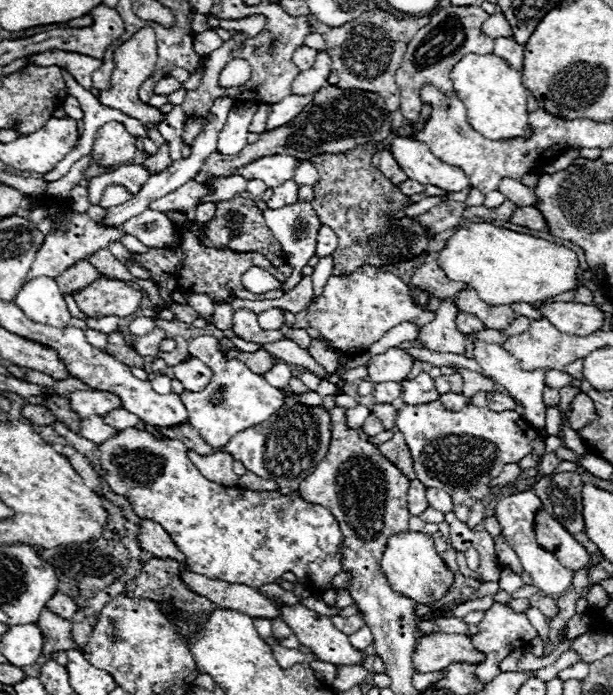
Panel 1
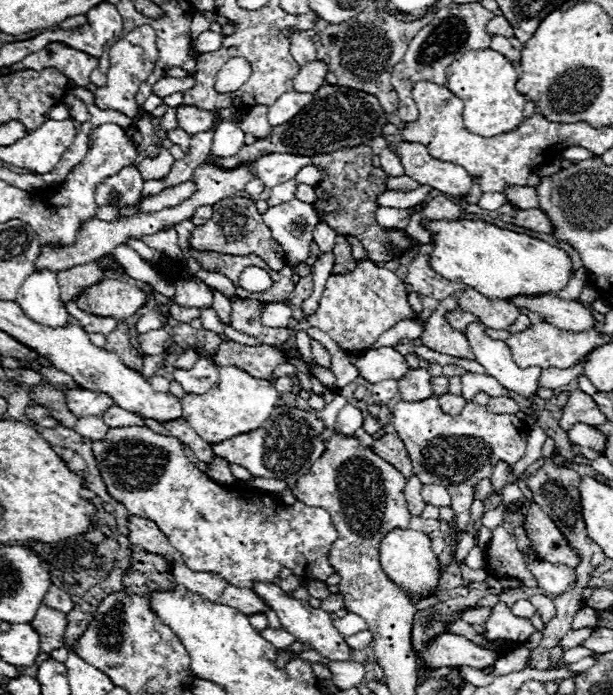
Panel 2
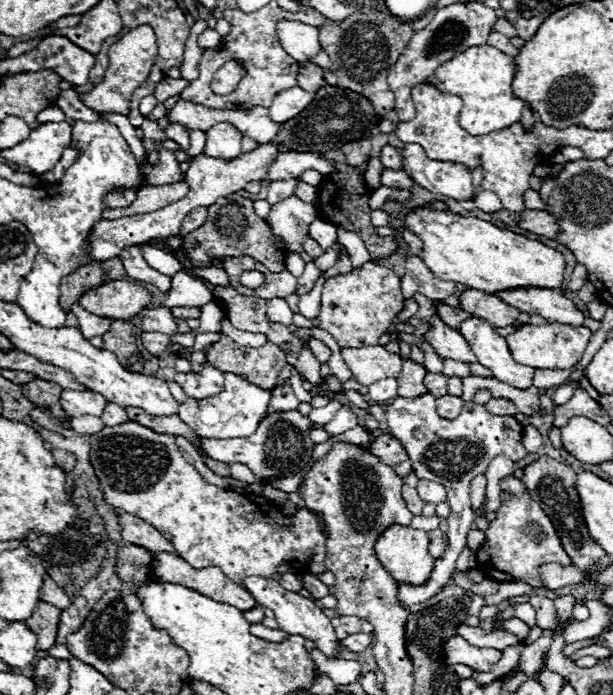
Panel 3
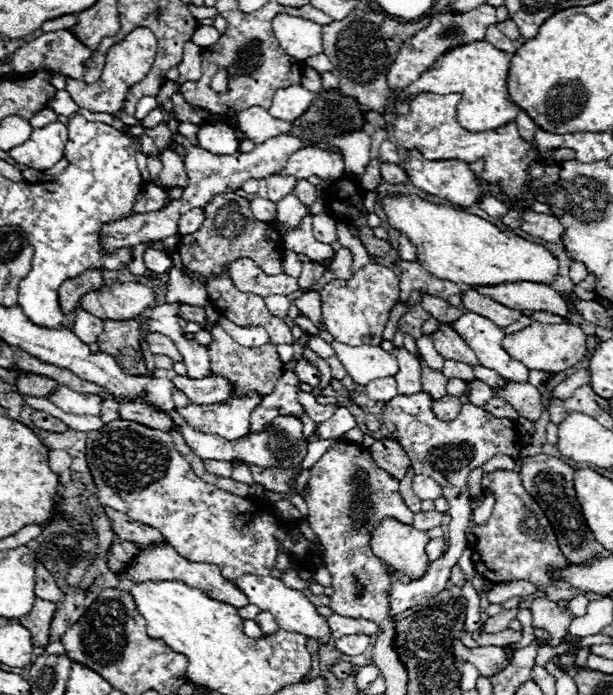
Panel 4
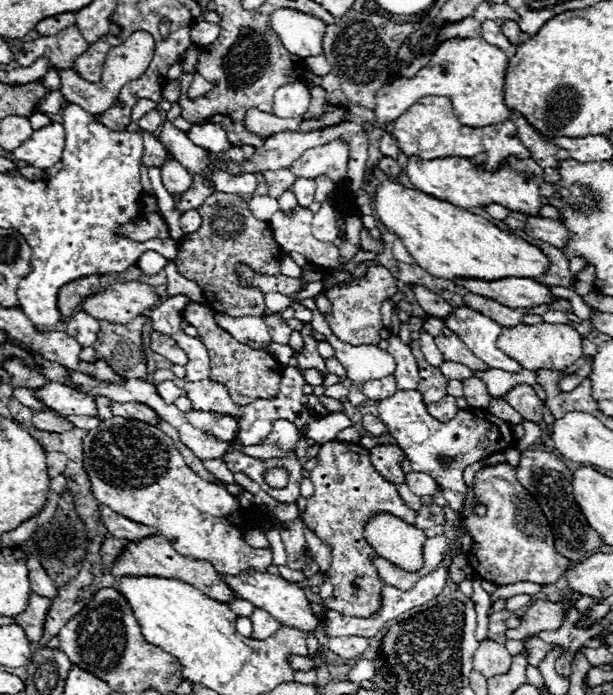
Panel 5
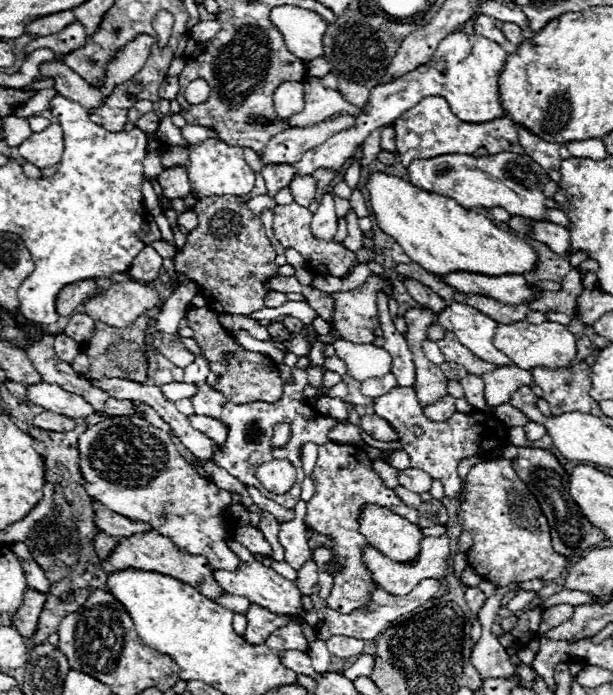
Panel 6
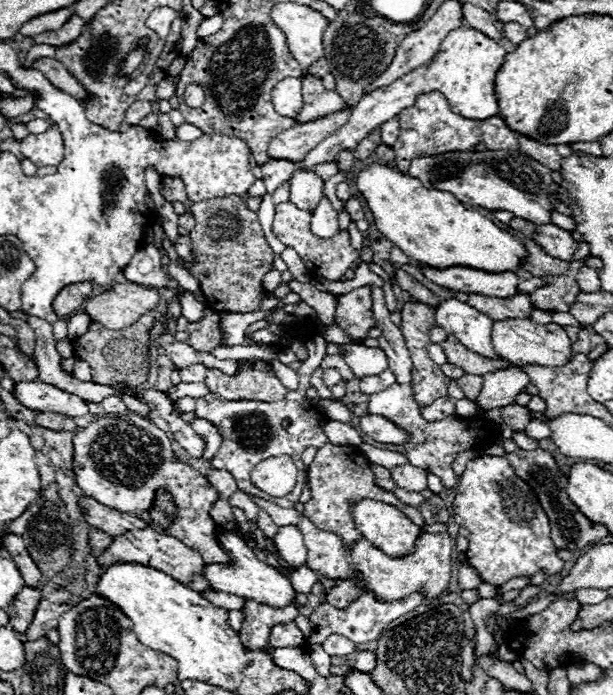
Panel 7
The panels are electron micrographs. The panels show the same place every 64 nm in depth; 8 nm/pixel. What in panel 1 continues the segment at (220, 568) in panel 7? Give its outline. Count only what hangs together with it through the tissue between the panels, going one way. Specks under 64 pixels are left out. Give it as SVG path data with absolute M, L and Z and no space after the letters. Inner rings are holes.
M280 604L280 606L282 606L282 620L294 630L294 636L300 640L300 644L308 646L318 656L318 660L330 662L334 666L362 666L364 664L364 658L362 658L360 650L356 650L350 644L348 636L342 634L330 622L328 616L318 614L318 612L312 612L306 606L286 606L286 604Z

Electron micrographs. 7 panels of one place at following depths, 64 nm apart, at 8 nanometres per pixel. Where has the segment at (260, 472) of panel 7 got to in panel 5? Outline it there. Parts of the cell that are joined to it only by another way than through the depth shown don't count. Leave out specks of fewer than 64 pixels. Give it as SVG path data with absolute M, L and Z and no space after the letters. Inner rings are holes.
M272 468L272 470L266 472L266 482L268 482L270 486L282 488L282 486L286 484L286 472L284 472L284 470L278 470L278 468Z

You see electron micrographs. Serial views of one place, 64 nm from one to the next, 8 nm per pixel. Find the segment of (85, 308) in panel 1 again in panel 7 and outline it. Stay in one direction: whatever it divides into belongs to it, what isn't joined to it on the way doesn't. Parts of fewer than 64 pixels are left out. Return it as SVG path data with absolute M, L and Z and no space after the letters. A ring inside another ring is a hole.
M122 282L100 296L92 296L86 302L86 314L92 322L100 322L110 330L122 330L150 312L158 302L160 294L156 288Z

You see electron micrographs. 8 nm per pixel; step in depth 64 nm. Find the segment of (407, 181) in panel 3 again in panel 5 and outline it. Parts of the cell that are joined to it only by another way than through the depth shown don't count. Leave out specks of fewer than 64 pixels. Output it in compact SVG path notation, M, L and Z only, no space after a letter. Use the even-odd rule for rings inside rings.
M384 156L380 158L378 168L380 168L388 178L392 178L392 180L396 180L396 178L400 176L400 172L402 172L402 168L398 166L396 160L392 160L392 158L384 158Z

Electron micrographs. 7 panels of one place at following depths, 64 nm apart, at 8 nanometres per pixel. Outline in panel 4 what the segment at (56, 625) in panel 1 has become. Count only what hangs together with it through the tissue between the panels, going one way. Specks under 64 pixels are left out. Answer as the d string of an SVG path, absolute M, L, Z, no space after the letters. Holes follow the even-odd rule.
M36 598L30 614L20 620L20 624L30 630L34 646L38 648L46 648L50 644L50 616L54 616L54 608L54 602Z

